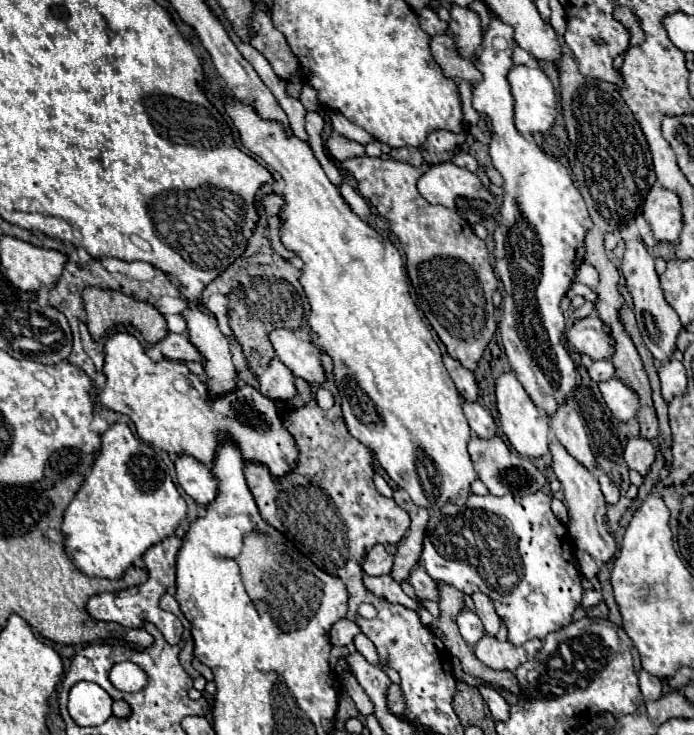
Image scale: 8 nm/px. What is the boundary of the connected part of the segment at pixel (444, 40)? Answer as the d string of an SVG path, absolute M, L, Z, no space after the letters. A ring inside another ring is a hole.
M444 33L444 35L430 37L430 49L432 49L432 57L440 65L444 77L456 79L456 81L464 79L470 85L480 81L480 71L474 67L474 59L462 59L456 53L456 47L454 47L454 41L450 35Z

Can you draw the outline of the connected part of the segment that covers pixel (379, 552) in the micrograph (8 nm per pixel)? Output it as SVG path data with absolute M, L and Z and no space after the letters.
M374 545L364 559L364 573L368 575L386 575L392 571L394 557L384 549L384 545Z

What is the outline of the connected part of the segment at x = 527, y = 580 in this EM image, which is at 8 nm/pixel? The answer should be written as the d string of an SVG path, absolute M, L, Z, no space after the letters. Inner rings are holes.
M542 491L530 495L516 495L516 499L514 495L480 497L472 493L466 501L468 505L464 503L460 507L454 503L446 503L444 507L436 509L428 521L430 531L424 535L424 549L418 561L424 567L424 571L434 581L454 585L462 593L468 595L476 591L486 593L494 601L496 613L508 621L508 641L514 645L522 645L526 639L532 637L544 639L548 633L562 629L564 625L570 623L574 609L582 601L582 579L574 565L574 543L568 531L564 529L564 525L554 517L550 509L550 501L552 497L548 497Z

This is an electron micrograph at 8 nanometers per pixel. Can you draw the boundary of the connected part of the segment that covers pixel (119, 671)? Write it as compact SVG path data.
M125 661L112 667L110 683L120 691L140 691L147 685L147 675L138 665Z

